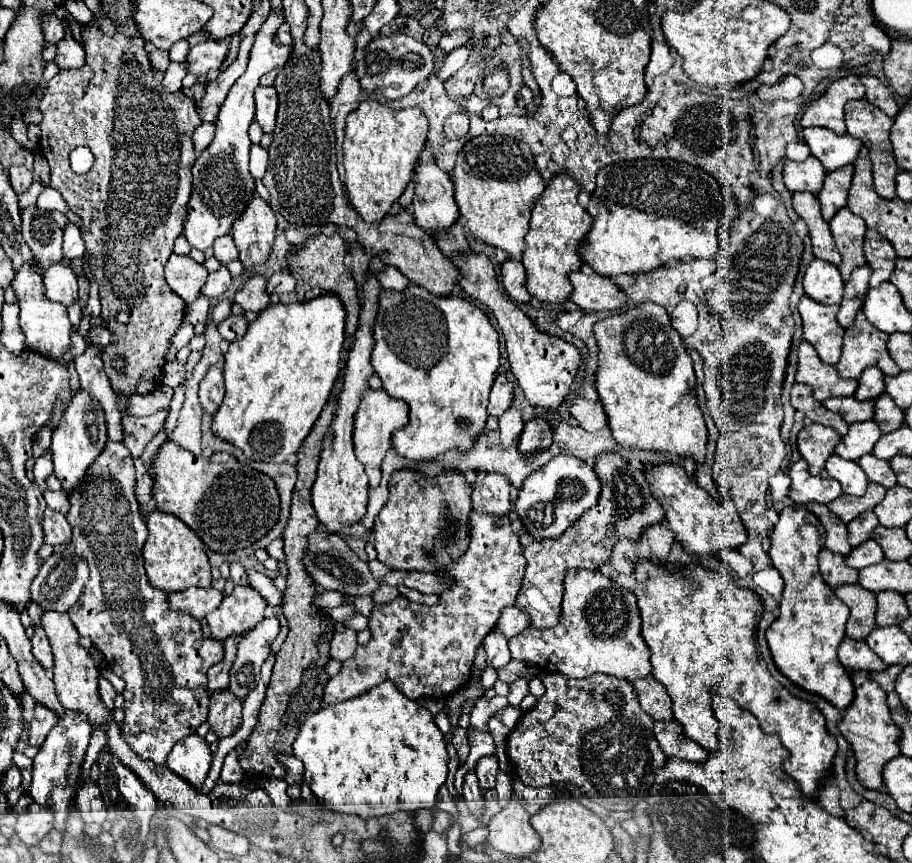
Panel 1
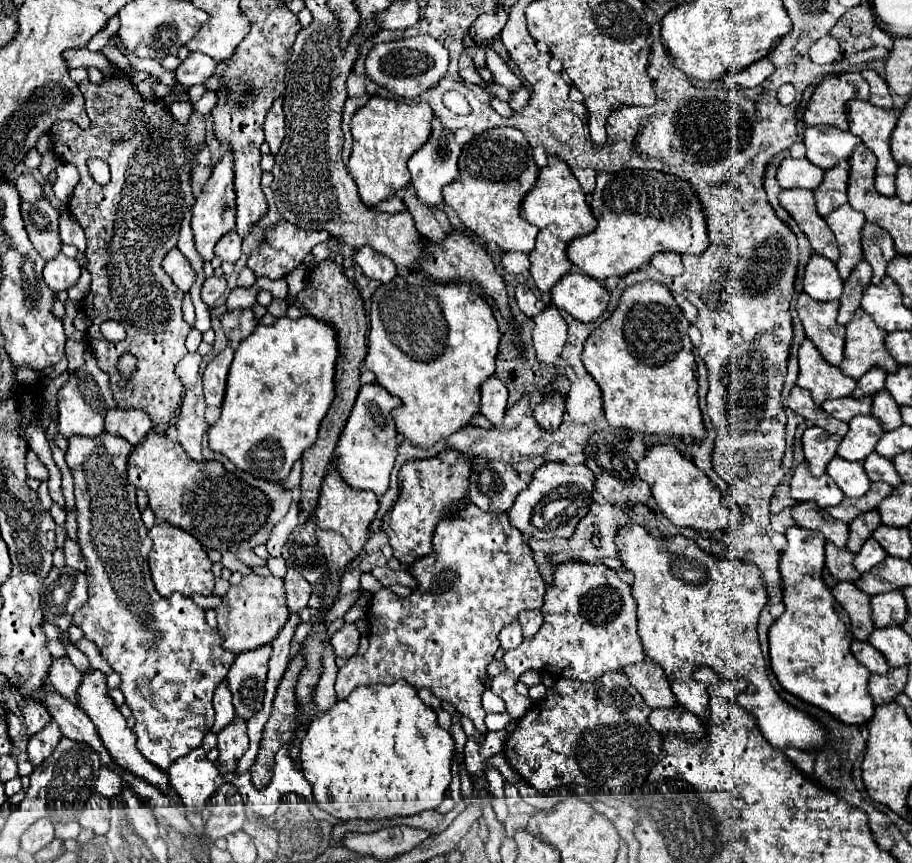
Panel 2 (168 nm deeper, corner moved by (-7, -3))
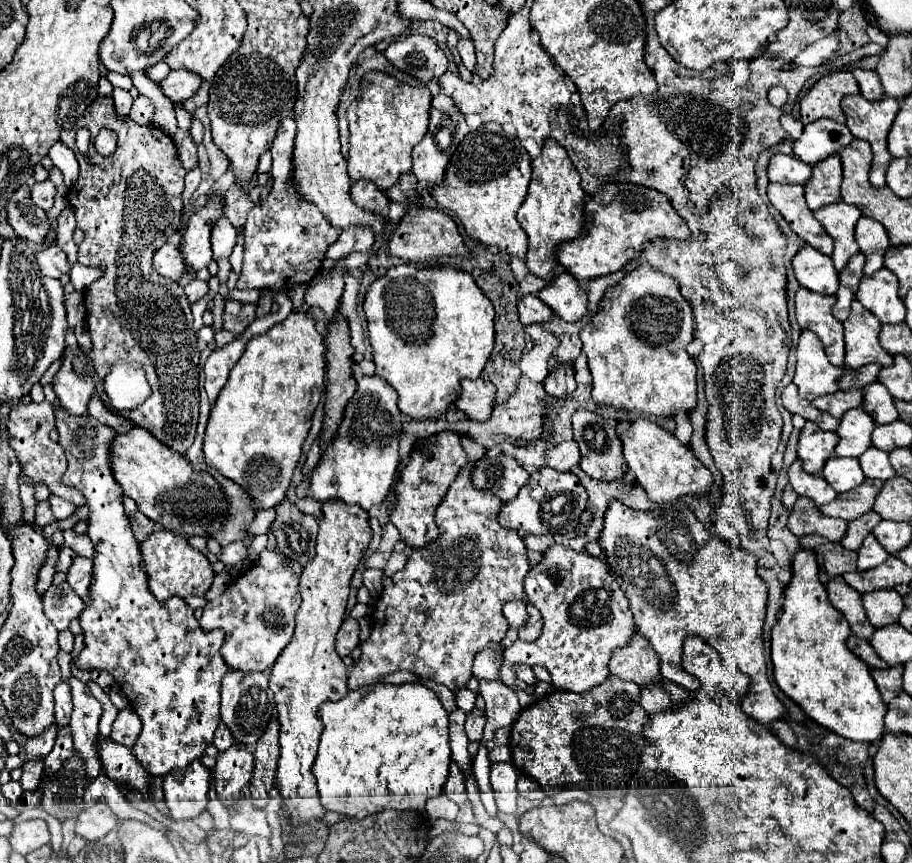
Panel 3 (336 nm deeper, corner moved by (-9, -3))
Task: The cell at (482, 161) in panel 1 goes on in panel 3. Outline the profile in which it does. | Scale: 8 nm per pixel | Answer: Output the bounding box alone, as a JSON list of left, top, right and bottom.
[430,122,530,258]

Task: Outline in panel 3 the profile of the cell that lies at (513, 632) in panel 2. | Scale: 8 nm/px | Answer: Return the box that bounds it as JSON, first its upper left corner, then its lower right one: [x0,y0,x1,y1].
[504,600,528,628]

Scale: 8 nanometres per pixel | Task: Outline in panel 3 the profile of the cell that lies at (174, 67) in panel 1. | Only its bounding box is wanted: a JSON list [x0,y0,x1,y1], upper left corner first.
[172,132,198,170]

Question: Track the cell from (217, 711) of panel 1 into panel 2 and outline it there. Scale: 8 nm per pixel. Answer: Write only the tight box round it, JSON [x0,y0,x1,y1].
[218,720,248,774]

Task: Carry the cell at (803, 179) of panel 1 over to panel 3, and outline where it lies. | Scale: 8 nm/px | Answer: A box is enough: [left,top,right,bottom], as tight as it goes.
[768,154,812,184]

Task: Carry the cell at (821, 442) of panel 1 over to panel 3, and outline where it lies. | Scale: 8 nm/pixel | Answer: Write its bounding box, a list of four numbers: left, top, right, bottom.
[798,422,836,474]

